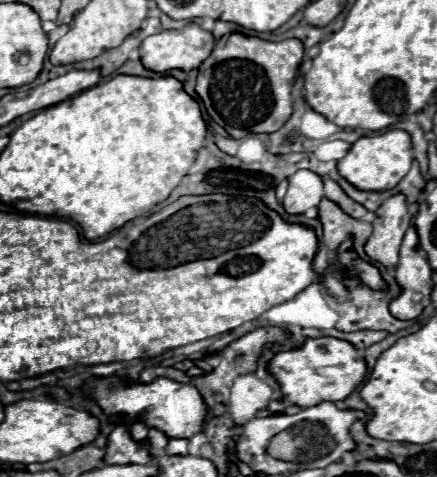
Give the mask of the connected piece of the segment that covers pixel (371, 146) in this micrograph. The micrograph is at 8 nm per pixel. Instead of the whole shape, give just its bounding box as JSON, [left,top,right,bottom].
[338,130,412,190]

